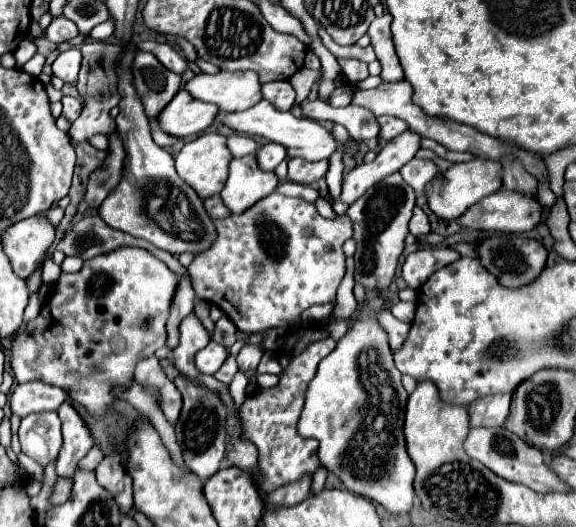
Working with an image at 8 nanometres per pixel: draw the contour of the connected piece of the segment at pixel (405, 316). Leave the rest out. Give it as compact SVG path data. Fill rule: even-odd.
M398 302L396 306L390 308L390 312L402 320L402 322L410 322L414 318L414 312L416 312L416 304L414 302Z

